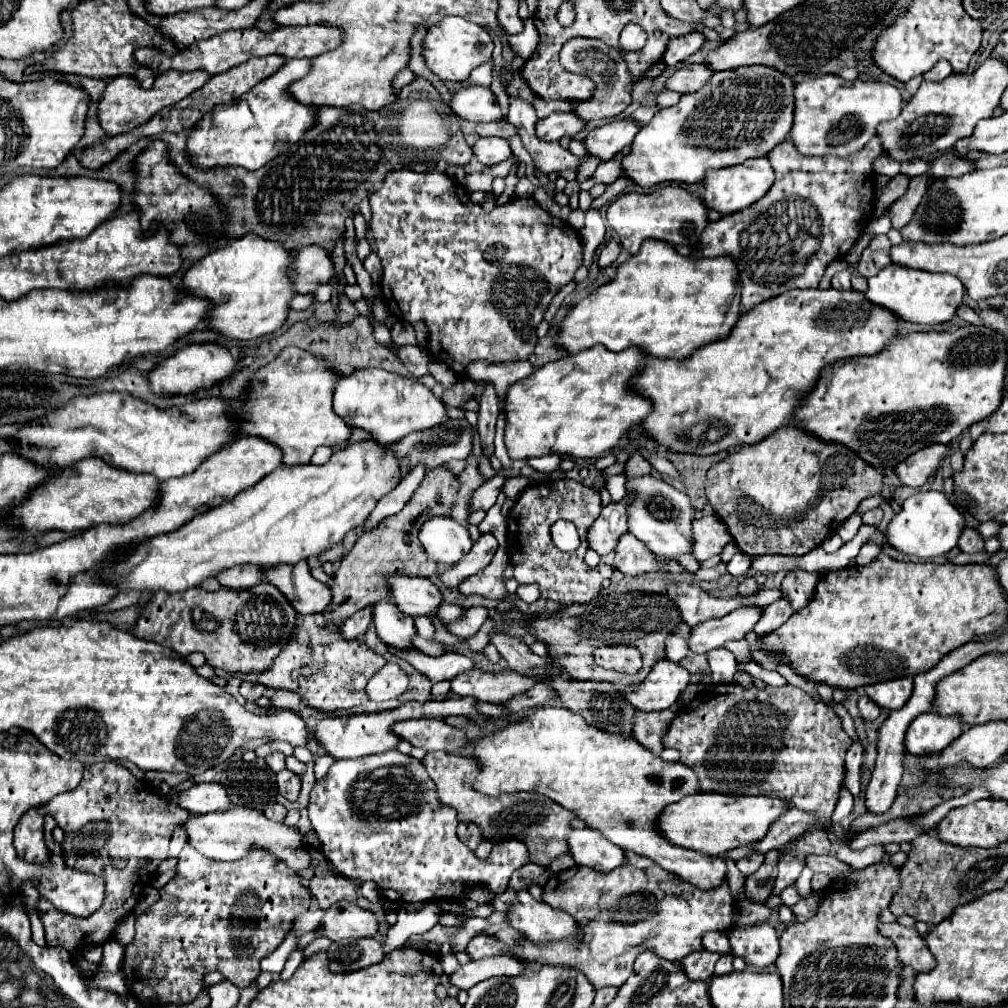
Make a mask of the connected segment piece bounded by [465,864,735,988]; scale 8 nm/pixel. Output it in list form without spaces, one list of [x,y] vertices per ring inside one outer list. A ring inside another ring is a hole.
[[[621,864],[607,874],[573,866],[549,876],[543,886],[543,902],[571,914],[581,924],[581,944],[533,944],[523,938],[507,946],[493,936],[475,936],[467,944],[467,956],[481,960],[499,954],[515,956],[525,964],[567,966],[583,972],[595,988],[619,988],[631,976],[639,952],[649,950],[659,958],[681,962],[691,952],[703,950],[703,932],[731,932],[735,928],[735,904],[727,884],[705,892],[659,866],[651,866],[641,874],[629,864]]]

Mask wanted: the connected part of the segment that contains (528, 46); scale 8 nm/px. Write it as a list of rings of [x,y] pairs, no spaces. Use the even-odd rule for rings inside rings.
[[[533,20],[525,22],[525,28],[521,34],[505,34],[505,28],[501,28],[501,34],[507,38],[509,48],[513,48],[519,56],[523,56],[525,60],[533,54],[533,50],[537,48],[537,28],[533,24]]]

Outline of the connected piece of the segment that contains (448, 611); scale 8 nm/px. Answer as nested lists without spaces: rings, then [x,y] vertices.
[[[443,602],[441,604],[441,608],[437,608],[437,616],[439,616],[443,622],[451,622],[451,620],[457,620],[461,614],[463,614],[463,610],[461,610],[457,604],[449,604]]]

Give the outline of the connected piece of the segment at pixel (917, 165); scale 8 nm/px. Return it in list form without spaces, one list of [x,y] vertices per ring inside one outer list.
[[[915,158],[915,160],[911,160],[911,162],[903,162],[901,164],[901,174],[903,176],[921,176],[921,174],[925,174],[927,172],[927,164],[923,162],[923,160],[919,160],[919,158]]]

